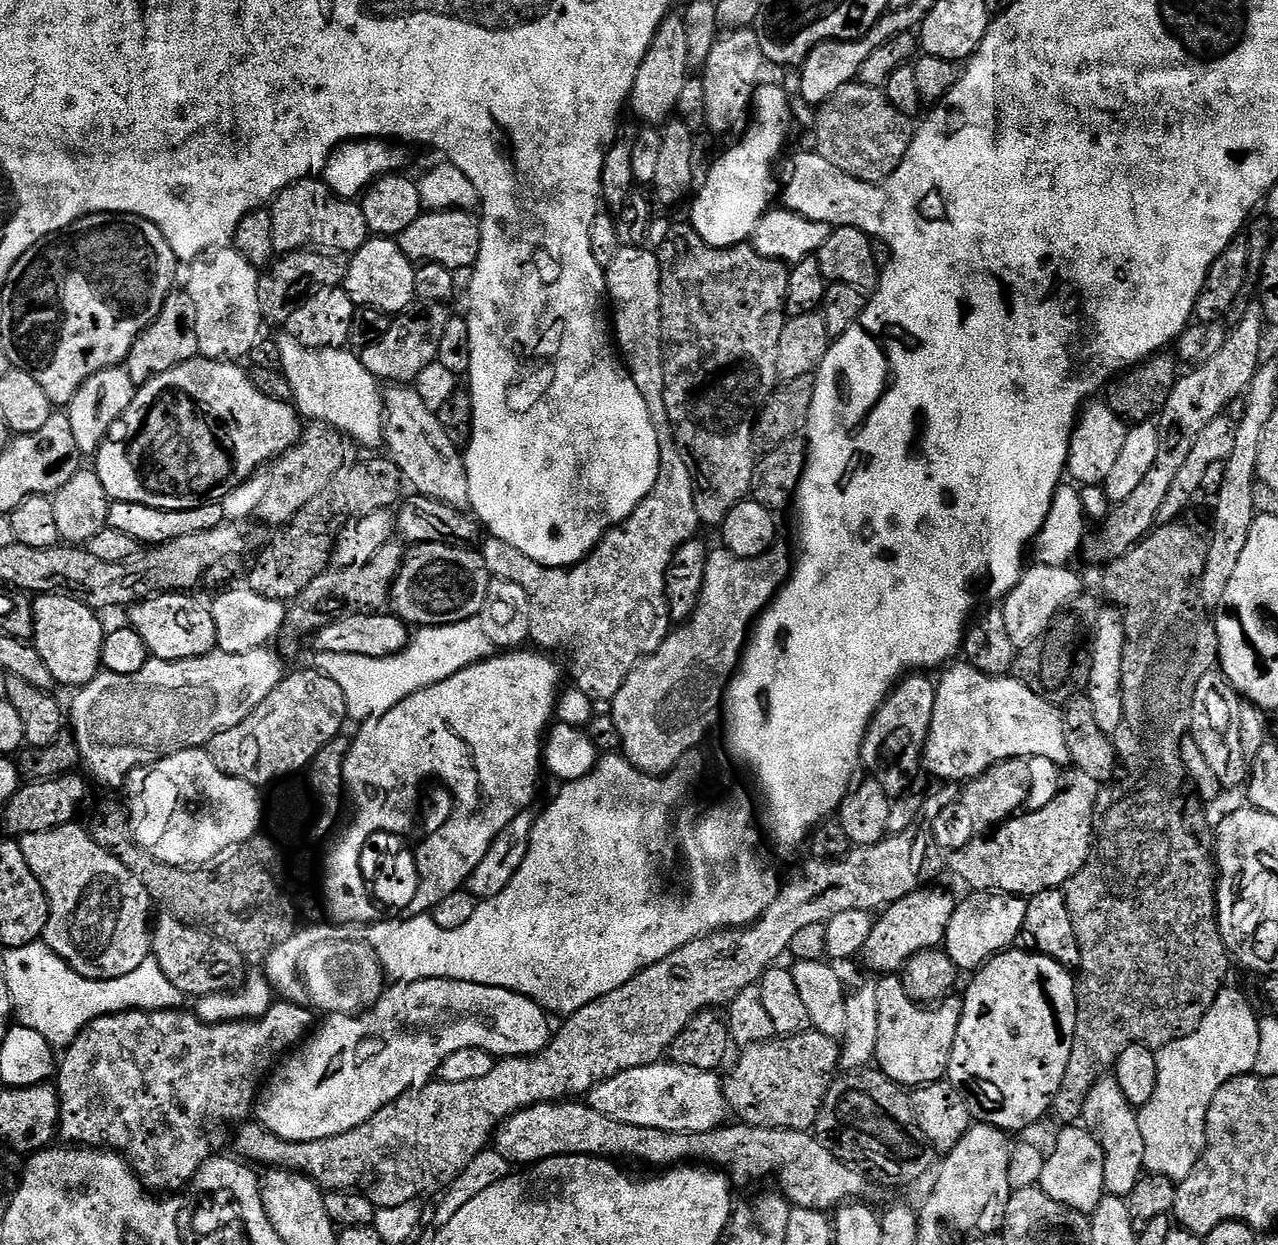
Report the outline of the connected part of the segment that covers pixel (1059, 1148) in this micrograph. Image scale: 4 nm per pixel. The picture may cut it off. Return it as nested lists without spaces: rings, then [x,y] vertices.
[[[1064,1126],[1056,1136],[1056,1145],[1052,1153],[1047,1153],[1042,1178],[1038,1187],[1054,1202],[1062,1202],[1062,1206],[1074,1209],[1075,1212],[1090,1214],[1106,1193],[1104,1191],[1104,1155],[1098,1142],[1083,1126]]]

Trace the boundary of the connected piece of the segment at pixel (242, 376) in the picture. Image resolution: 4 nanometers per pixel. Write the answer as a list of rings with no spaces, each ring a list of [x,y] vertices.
[[[207,358],[187,360],[182,362],[182,366],[174,366],[174,370],[166,370],[166,374],[158,374],[158,378],[137,387],[135,398],[130,402],[130,406],[126,406],[126,414],[122,414],[122,418],[118,418],[118,422],[114,422],[114,426],[110,426],[102,446],[96,451],[94,457],[94,463],[96,463],[94,470],[102,482],[102,486],[106,486],[109,501],[121,500],[131,504],[154,506],[158,510],[190,510],[203,504],[222,502],[226,498],[226,494],[230,494],[235,488],[242,486],[242,482],[255,476],[265,465],[275,461],[283,452],[289,452],[300,441],[302,431],[300,413],[289,401],[275,400],[262,394],[262,390],[258,390],[258,386],[254,386],[251,375],[247,371],[243,372],[238,365],[239,363],[236,362]]]

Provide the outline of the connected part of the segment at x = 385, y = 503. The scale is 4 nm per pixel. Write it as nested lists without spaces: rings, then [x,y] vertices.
[[[384,454],[369,456],[372,456],[369,460],[349,459],[342,470],[330,478],[330,483],[277,531],[280,533],[265,546],[264,553],[253,566],[246,580],[247,587],[262,594],[262,598],[292,601],[314,582],[314,578],[329,571],[335,535],[348,525],[349,520],[382,508],[391,509],[401,499],[400,487],[405,487],[406,481],[396,463]]]

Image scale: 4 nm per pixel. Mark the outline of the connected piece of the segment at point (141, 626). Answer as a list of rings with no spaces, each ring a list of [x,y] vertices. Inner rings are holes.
[[[183,591],[165,592],[131,605],[130,626],[146,642],[149,653],[157,660],[189,660],[217,651],[212,609]]]

